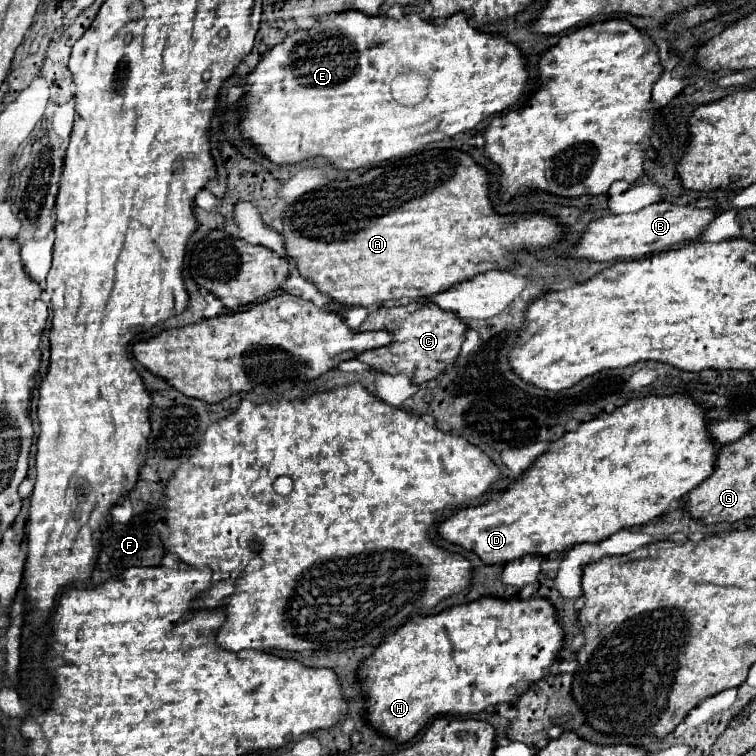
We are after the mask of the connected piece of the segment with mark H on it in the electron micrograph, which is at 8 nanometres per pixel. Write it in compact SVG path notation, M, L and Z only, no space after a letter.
M483 596L433 616L417 616L397 632L389 634L359 668L371 726L397 742L407 742L437 716L477 714L489 706L511 702L545 676L549 666L559 658L563 640L565 630L559 622L557 610L547 598L503 600Z

